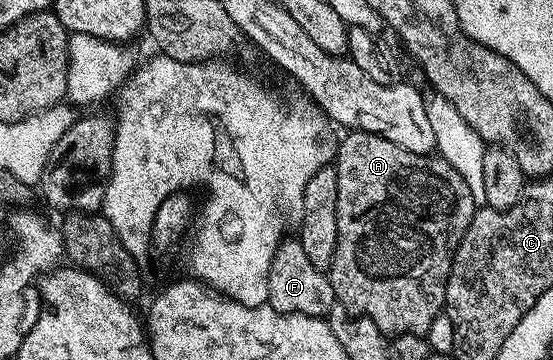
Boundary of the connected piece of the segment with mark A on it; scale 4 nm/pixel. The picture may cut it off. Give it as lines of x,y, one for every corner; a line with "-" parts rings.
352,130
345,135
347,138
337,143
334,170
338,174
336,188
336,256
332,260
328,271
330,283
334,289
334,297
345,306
351,314
363,314
380,328
384,336
411,334
414,330
421,330
425,336
429,332
432,322
438,314
443,313
445,307
445,290
442,288
442,278
434,278
434,274
442,274
438,266
446,266
446,258
442,258
442,246
434,246
438,242
438,234
446,230
446,226
430,226
430,218
468,218
473,220
476,203
472,192
468,192
468,184
464,184
459,172
441,156
434,154
417,154
400,148
400,144
392,144
392,140
384,140
379,134
369,134
363,130

